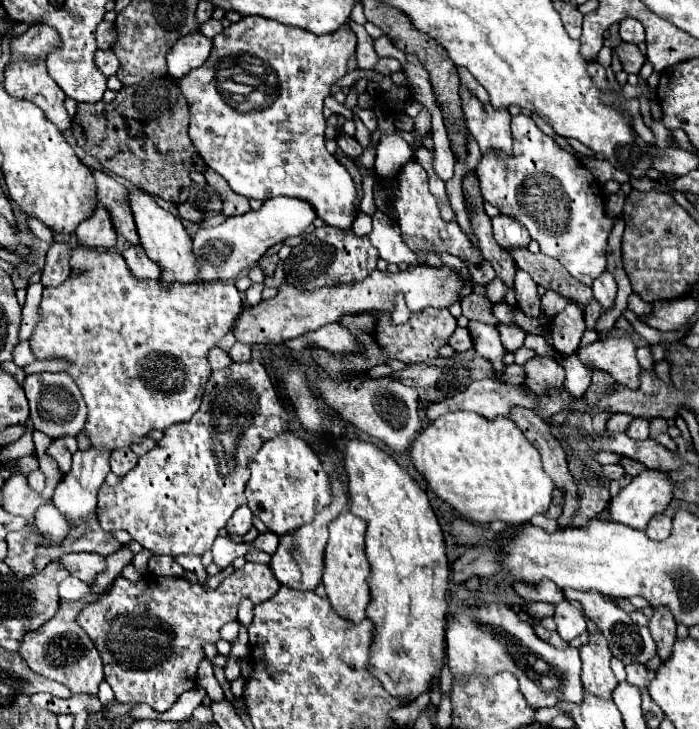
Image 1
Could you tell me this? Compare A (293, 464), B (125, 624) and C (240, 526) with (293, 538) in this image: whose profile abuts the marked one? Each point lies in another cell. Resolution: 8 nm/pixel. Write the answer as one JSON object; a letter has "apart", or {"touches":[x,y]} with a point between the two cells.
{"A":{"touches":[325,506]},"B":{"touches":[274,575]},"C":"apart"}

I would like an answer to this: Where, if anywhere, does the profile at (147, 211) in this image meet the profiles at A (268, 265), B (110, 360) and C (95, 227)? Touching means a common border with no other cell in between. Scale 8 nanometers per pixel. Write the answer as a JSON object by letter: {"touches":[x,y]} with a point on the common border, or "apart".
{"A":"apart","B":{"touches":[177,280]},"C":"apart"}

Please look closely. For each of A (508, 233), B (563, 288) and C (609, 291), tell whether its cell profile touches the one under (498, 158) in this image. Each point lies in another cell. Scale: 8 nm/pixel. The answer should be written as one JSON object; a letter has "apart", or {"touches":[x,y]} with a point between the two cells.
{"A":{"touches":[518,221]},"B":{"touches":[565,269]},"C":{"touches":[597,276]}}

